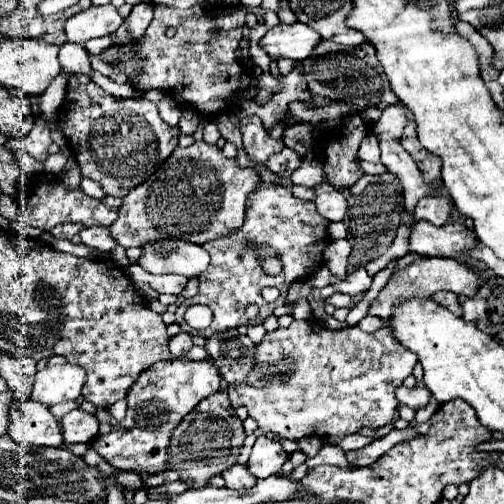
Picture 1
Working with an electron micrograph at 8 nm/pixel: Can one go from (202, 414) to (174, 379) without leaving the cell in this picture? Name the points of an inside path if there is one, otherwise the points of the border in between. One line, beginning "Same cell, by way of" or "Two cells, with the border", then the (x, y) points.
Two cells, with the border (167, 470), (167, 449), (170, 445), (172, 432), (183, 420), (183, 417), (188, 415), (203, 399), (220, 390)

